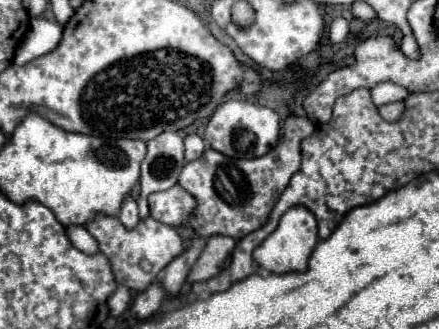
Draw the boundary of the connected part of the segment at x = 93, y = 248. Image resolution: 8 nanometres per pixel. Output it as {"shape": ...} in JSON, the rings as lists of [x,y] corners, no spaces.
{"shape":[[[71,226],[67,228],[67,236],[71,238],[71,244],[79,250],[83,250],[85,254],[97,254],[99,252],[99,244],[95,242],[95,238],[91,238],[91,234],[85,230],[85,228],[77,228],[77,226]]]}

